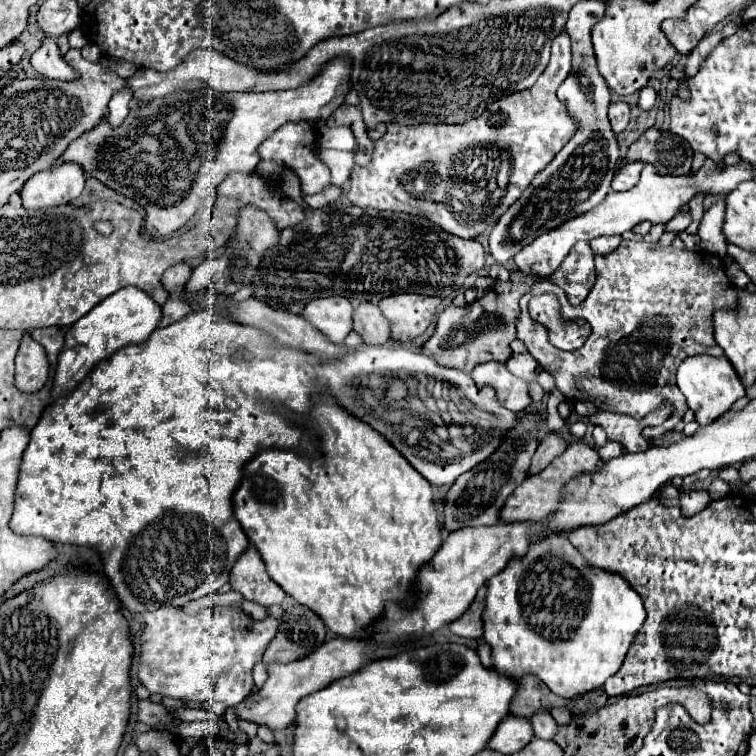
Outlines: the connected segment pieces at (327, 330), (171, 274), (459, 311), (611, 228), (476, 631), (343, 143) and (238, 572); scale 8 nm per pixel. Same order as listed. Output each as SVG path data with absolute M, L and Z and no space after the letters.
M345 297L313 299L303 309L303 317L321 333L325 333L331 343L343 343L353 329L353 305Z
M177 263L173 267L169 267L165 273L163 273L163 287L169 291L169 293L179 293L183 291L187 279L191 275L191 265L187 263Z
M495 281L493 287L477 301L465 307L445 307L439 313L435 333L421 347L421 353L435 359L443 367L459 369L463 373L471 373L473 367L487 361L505 363L513 353L509 345L517 337L515 323L519 319L519 299L523 297L523 293L529 293L529 287L521 289L519 283L515 285L511 281Z
M705 159L705 163L701 165L701 169L699 169L693 177L689 177L689 175L685 175L685 177L683 177L683 175L681 175L681 177L659 175L659 173L653 171L653 165L645 165L639 183L637 183L633 189L629 189L629 191L625 191L625 193L615 193L615 191L611 191L611 193L607 195L607 199L605 199L599 207L595 207L595 209L591 209L591 211L587 211L587 213L583 213L583 215L579 215L579 217L575 217L575 219L569 219L567 223L563 223L563 225L551 229L549 233L539 235L533 243L529 243L527 247L523 247L523 251L519 251L519 253L513 257L513 259L515 259L515 265L517 265L519 271L533 273L533 275L537 275L537 277L549 277L549 275L563 263L563 259L567 257L569 249L571 249L577 241L591 241L591 239L597 237L597 235L621 235L621 233L625 233L625 231L631 231L639 221L665 223L665 221L673 219L673 215L681 209L681 205L685 205L685 203L687 203L691 197L695 197L697 193L705 193L705 195L727 195L727 193L729 193L731 189L735 189L741 181L747 181L747 179L751 179L751 163L747 163L747 161L741 161L739 165L733 165L733 167L723 167L723 169L719 169L719 167L715 165L715 161Z
M485 587L479 589L475 601L471 603L471 607L449 625L451 633L461 635L461 637L471 637L471 639L479 639L483 635L483 621L481 621L481 611L485 607Z
M327 127L319 129L319 145L325 149L351 151L355 147L355 135L349 127Z
M249 547L233 565L231 581L235 591L239 591L247 601L255 601L263 607L281 603L285 591L271 581L255 547Z

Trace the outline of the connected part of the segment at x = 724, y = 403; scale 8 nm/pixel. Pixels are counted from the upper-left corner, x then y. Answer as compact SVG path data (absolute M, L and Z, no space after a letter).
M693 355L687 357L677 369L677 387L687 399L691 411L695 411L699 425L709 425L719 415L731 409L731 405L745 395L745 387L741 385L733 365L727 357L711 357L711 355Z

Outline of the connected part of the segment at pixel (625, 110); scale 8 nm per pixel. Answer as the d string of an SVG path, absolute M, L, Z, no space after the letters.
M623 101L609 105L609 121L611 121L611 127L615 133L621 133L627 127L629 115L631 115L631 107Z

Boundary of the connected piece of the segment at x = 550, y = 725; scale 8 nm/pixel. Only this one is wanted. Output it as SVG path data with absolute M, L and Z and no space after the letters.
M537 711L537 713L531 717L531 723L533 723L535 735L537 735L539 739L553 739L553 737L555 737L555 731L559 731L559 725L557 725L555 719L551 717L551 713L547 713L547 711Z

